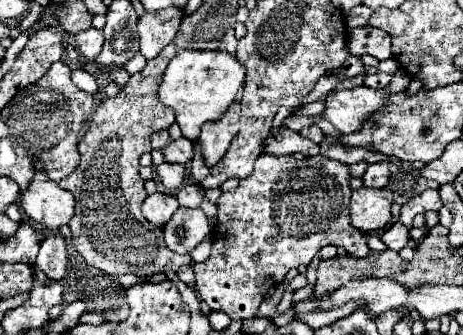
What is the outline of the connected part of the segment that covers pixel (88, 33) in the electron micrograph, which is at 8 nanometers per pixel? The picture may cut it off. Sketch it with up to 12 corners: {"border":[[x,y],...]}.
{"border":[[89,28],[75,36],[77,52],[95,60],[103,46],[103,32]]}

